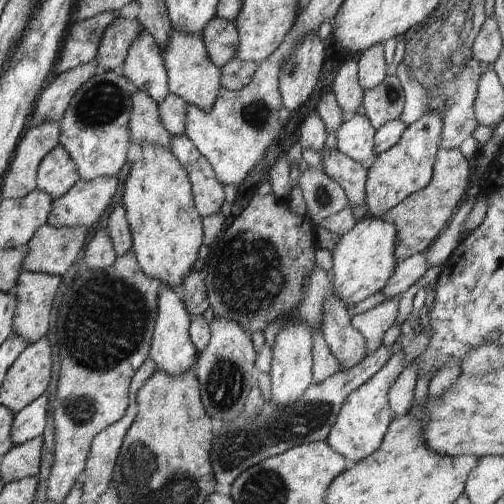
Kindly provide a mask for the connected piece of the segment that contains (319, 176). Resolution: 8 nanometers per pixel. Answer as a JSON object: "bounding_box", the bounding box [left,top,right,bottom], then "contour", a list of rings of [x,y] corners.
{"bounding_box":[298,169,350,226],"contour":[[[315,169],[306,170],[299,177],[298,184],[300,185],[300,190],[302,190],[302,196],[306,200],[306,215],[312,220],[315,226],[318,226],[324,218],[329,218],[331,215],[337,214],[350,206],[344,190],[340,186],[337,186],[336,182],[322,171]]]}

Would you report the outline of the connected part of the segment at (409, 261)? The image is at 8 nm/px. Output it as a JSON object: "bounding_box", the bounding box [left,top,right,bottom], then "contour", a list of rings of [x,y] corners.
{"bounding_box":[381,253,429,298],"contour":[[[417,253],[409,258],[398,261],[395,269],[388,278],[388,283],[382,288],[381,293],[394,298],[398,294],[405,293],[414,285],[429,269],[425,254]]]}

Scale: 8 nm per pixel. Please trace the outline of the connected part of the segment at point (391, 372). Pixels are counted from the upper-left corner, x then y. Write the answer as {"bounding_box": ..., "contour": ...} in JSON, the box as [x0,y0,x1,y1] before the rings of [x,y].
{"bounding_box":[325,349,404,465],"contour":[[[402,349],[398,350],[396,354],[393,353],[388,363],[379,372],[376,372],[368,382],[364,382],[363,386],[354,390],[349,398],[344,400],[338,420],[332,426],[325,442],[337,454],[350,460],[352,465],[368,458],[370,454],[376,453],[376,450],[380,448],[382,440],[394,420],[386,396],[388,396],[392,384],[396,382],[396,378],[404,371],[404,361]]]}

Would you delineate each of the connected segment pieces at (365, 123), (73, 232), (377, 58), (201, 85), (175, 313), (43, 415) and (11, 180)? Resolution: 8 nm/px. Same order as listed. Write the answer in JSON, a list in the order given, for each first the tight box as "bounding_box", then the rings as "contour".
[{"bounding_box":[336,114,376,164],"contour":[[[354,114],[349,116],[336,132],[337,150],[360,164],[369,159],[374,162],[376,158],[376,155],[374,155],[374,136],[376,132],[374,126],[372,126],[370,120],[365,115],[360,116],[359,114]]]},{"bounding_box":[22,226,87,277],"contour":[[[42,226],[28,242],[22,271],[62,277],[85,248],[87,229]]]},{"bounding_box":[357,43,387,92],"contour":[[[382,43],[376,44],[364,50],[357,60],[357,76],[364,92],[381,84],[387,76],[384,47]]]},{"bounding_box":[162,28,222,111],"contour":[[[172,28],[162,52],[162,59],[167,71],[169,93],[201,110],[210,111],[222,88],[221,75],[219,69],[210,61],[201,34]]]},{"bounding_box":[149,284,200,376],"contour":[[[161,284],[158,296],[158,316],[151,342],[149,358],[156,364],[158,370],[162,370],[168,376],[180,376],[188,372],[192,366],[196,366],[200,353],[196,346],[190,342],[190,324],[192,316],[186,311],[180,298],[174,293],[172,287]]]},{"bounding_box":[10,392,48,445],"contour":[[[48,392],[14,415],[10,438],[14,445],[33,440],[44,433],[48,420]]]},{"bounding_box":[3,122,59,199],"contour":[[[59,122],[38,124],[22,135],[14,158],[4,174],[3,199],[23,198],[37,188],[36,176],[40,163],[49,151],[59,145]]]}]

